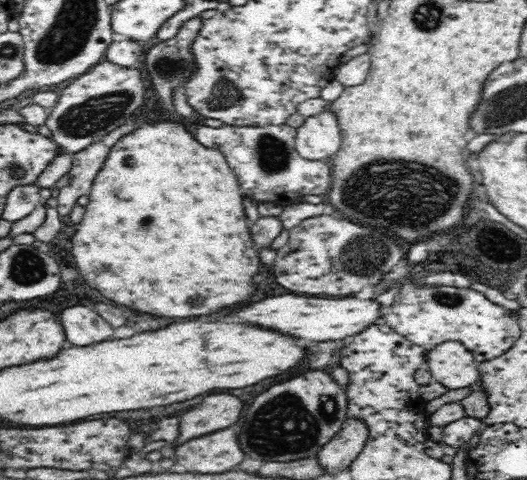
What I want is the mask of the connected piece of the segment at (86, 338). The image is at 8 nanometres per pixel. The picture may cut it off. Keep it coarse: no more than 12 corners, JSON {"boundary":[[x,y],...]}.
{"boundary":[[70,306],[60,314],[68,342],[102,342],[114,328],[96,309]]}

